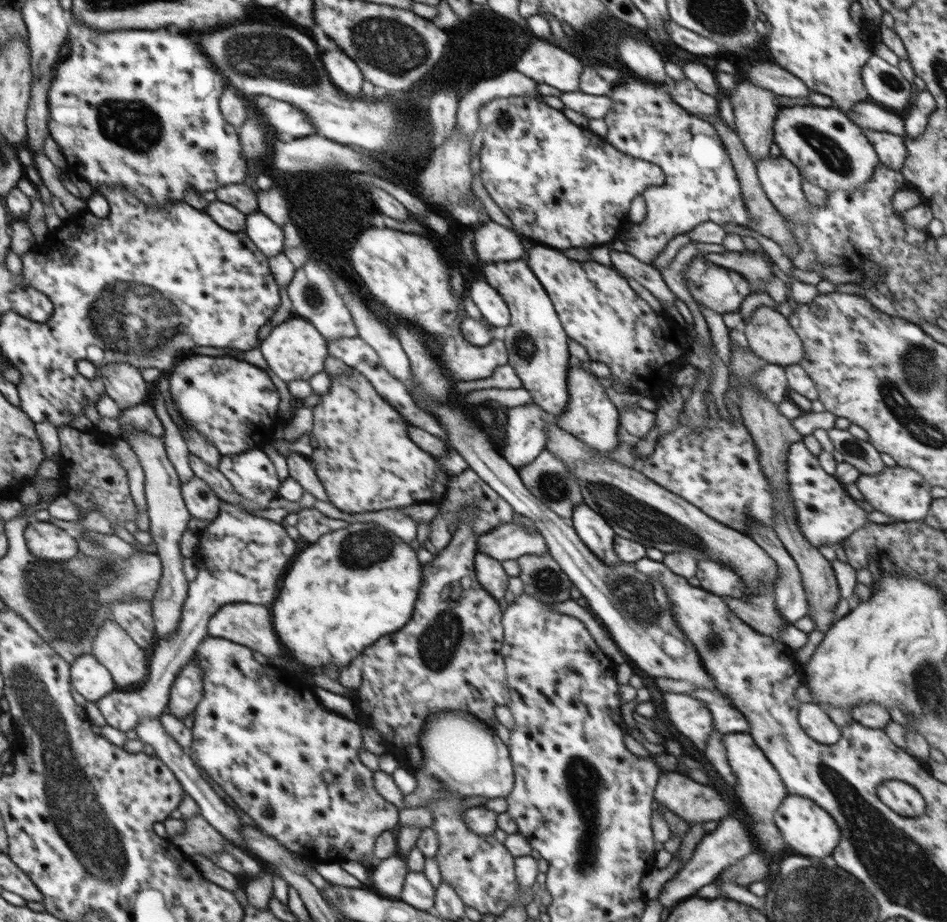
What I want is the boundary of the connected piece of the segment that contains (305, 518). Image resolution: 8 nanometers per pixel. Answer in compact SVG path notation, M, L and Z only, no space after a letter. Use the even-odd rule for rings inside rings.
M315 507L300 509L297 515L296 528L298 528L300 536L309 544L317 542L324 534L346 528L349 525L346 520L330 518Z

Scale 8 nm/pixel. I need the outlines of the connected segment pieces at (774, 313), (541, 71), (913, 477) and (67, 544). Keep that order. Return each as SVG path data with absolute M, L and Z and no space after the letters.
M758 307L741 327L749 348L765 364L785 367L802 361L804 344L790 326L790 321L777 309Z
M523 26L532 36L526 53L520 57L515 70L538 84L547 84L561 93L580 92L582 59L560 49L553 41L536 37L530 28Z
M899 465L887 466L880 474L861 474L855 482L865 500L874 506L874 510L896 518L900 522L922 521L930 512L930 484L921 474L911 468Z
M32 519L24 529L28 551L46 561L68 561L79 556L77 540L49 521Z

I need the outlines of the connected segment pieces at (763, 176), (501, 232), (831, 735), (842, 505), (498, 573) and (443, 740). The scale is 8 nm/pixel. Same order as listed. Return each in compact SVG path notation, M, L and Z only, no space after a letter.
M782 155L759 158L756 166L762 190L775 209L793 222L811 222L811 205L802 192L803 177L798 167Z
M489 220L474 227L475 241L472 243L479 264L516 260L524 255L520 237L512 229Z
M815 702L801 703L797 719L802 730L820 744L836 744L840 740L841 728Z
M803 442L791 443L787 456L787 481L789 491L797 510L799 529L814 548L821 546L835 546L843 543L855 530L869 525L868 513L856 505L848 495L845 486L835 477L820 467L818 456L808 451Z
M477 553L474 558L475 574L478 583L494 599L505 598L509 585L509 576L504 571L502 564L494 558L486 557L484 553Z
M442 712L432 718L427 718L419 744L422 752L422 767L414 772L417 778L417 787L412 793L405 795L403 804L406 808L425 806L432 799L447 799L450 795L462 798L469 796L484 796L488 799L506 798L514 788L515 776L513 762L509 748L498 737L494 728L478 720L469 712Z

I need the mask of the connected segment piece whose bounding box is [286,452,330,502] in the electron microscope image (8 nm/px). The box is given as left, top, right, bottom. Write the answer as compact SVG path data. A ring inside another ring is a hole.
M289 452L286 460L289 476L295 478L306 492L315 496L316 499L322 500L322 502L330 501L323 484L315 474L315 468L309 458L300 453Z

